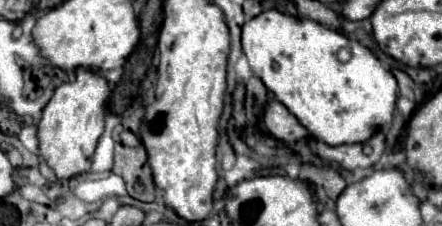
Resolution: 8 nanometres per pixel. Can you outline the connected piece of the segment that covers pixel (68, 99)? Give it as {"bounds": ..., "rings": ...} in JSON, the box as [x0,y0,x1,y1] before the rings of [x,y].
{"bounds":[36,69,108,181],"rings":[[[76,69],[76,79],[62,83],[48,105],[42,111],[42,119],[36,123],[40,155],[54,171],[58,181],[68,181],[80,173],[90,171],[90,161],[100,135],[104,133],[104,107],[108,99],[108,83],[88,71]]]}

